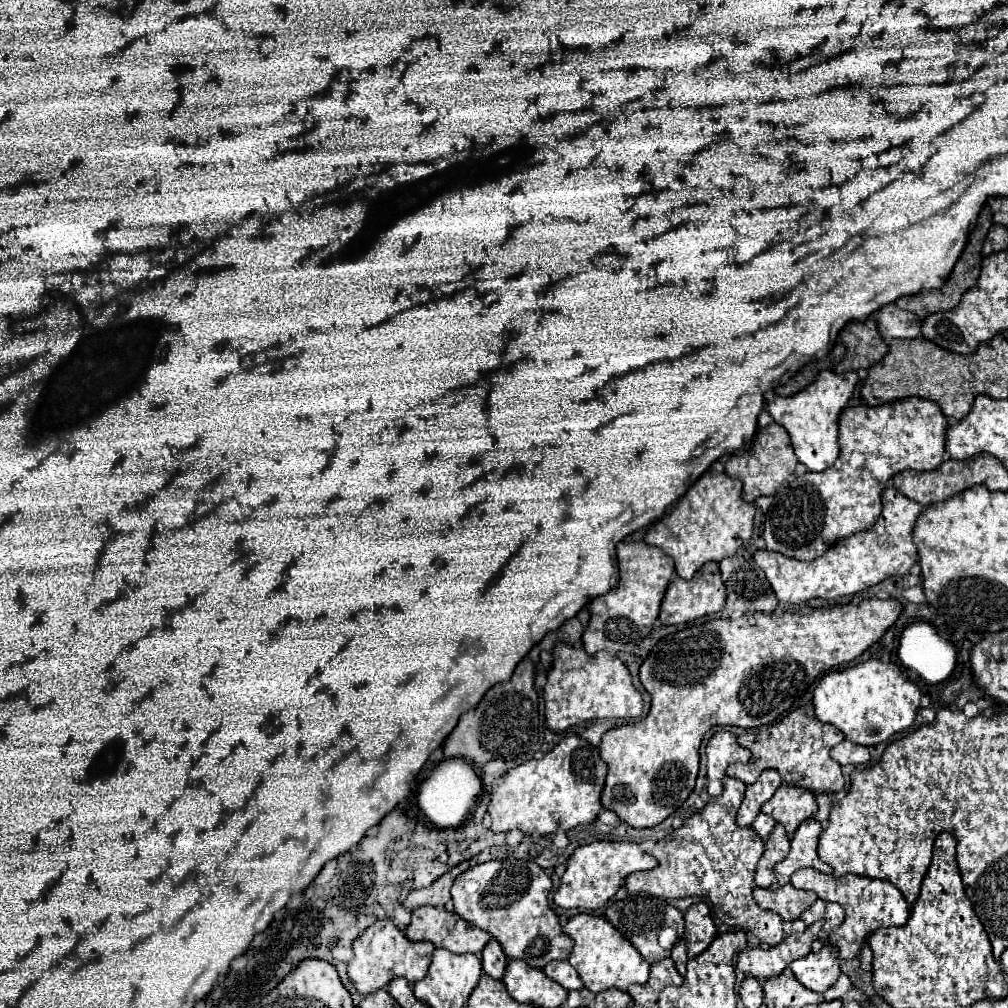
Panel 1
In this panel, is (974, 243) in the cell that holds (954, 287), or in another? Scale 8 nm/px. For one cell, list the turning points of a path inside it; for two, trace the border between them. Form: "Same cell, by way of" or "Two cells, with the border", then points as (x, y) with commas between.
Same cell, by way of (965, 267)

